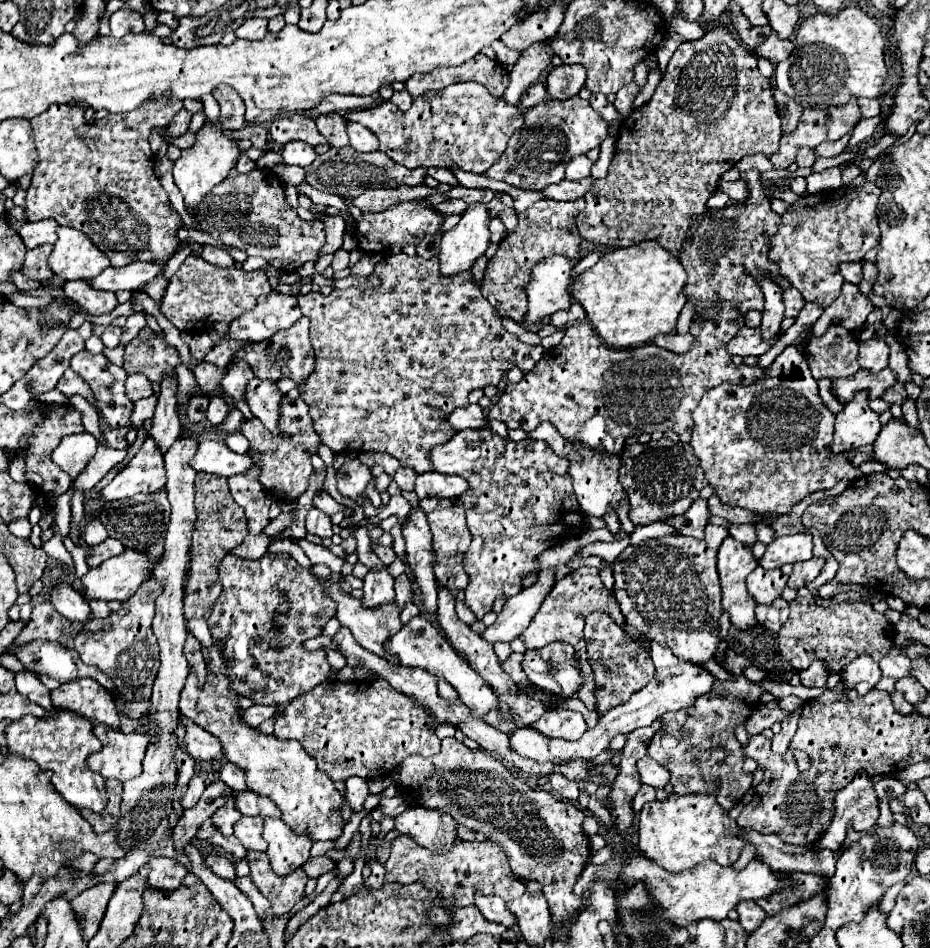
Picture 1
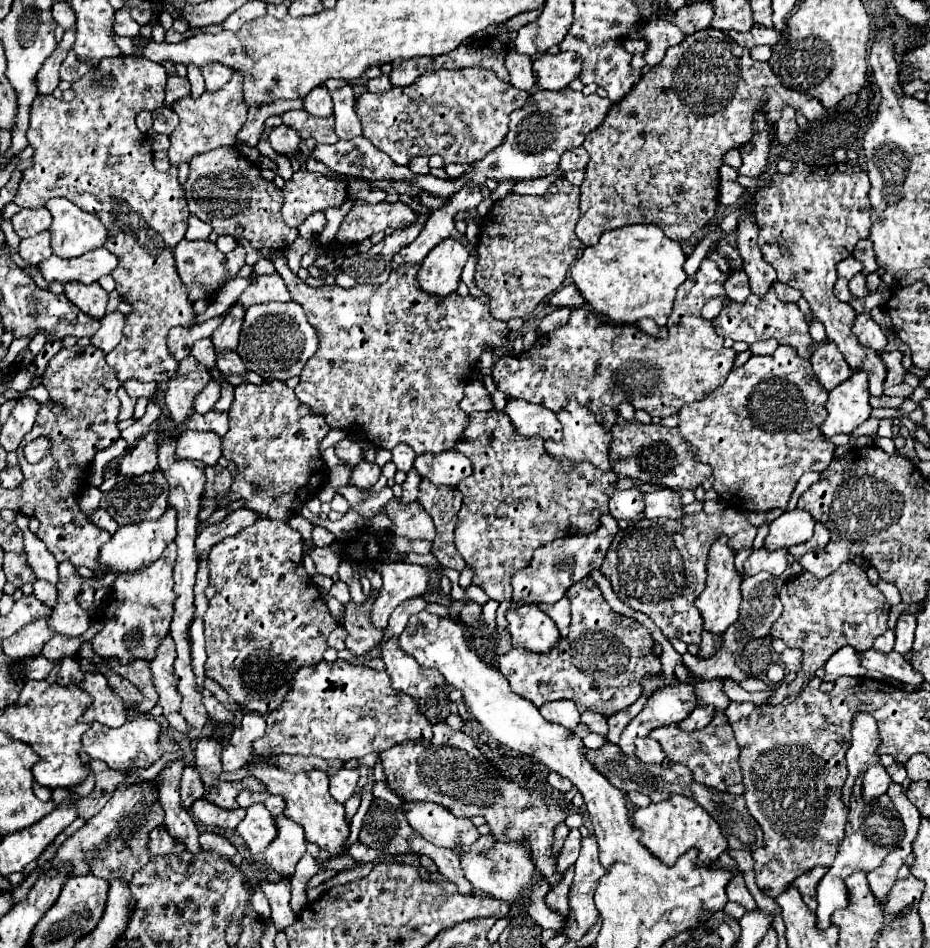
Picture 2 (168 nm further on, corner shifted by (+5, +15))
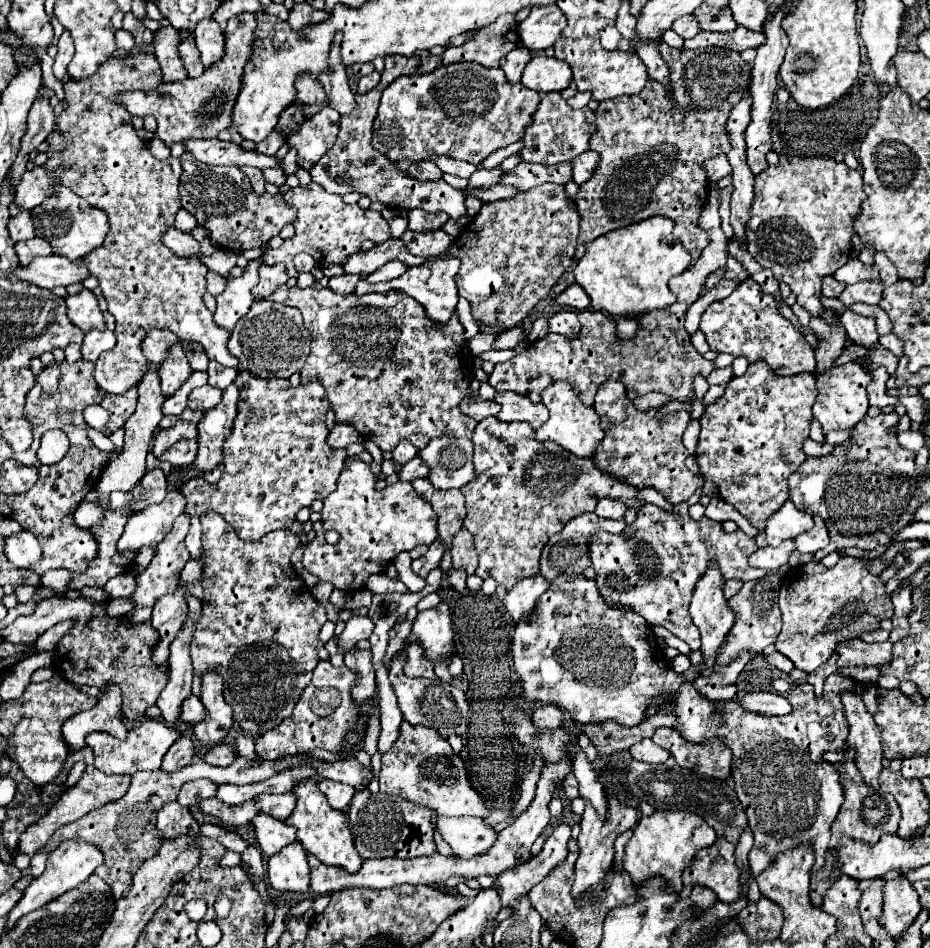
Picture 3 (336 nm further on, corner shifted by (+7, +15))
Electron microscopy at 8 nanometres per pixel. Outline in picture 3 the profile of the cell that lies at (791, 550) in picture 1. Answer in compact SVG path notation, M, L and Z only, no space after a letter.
M786 501L766 523L766 539L770 547L778 547L786 539L794 539L800 533L806 533L812 529L814 521L810 515L802 513L800 509L794 507L792 501Z

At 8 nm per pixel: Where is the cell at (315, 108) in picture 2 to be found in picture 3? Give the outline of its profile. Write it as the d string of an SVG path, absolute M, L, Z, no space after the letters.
M302 75L296 81L296 91L298 91L298 101L304 105L316 105L316 103L326 103L326 93L320 81L312 75Z

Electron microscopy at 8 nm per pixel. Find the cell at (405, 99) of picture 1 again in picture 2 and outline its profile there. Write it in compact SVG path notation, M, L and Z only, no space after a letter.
M382 75L382 77L376 77L376 79L368 79L366 89L368 89L370 93L384 93L384 91L390 91L392 85L390 85L388 75Z

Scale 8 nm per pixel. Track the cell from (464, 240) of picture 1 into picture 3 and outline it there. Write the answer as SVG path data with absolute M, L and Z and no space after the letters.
M430 257L426 259L422 265L416 265L416 267L410 267L404 275L388 281L388 283L368 283L366 279L360 279L354 293L388 293L390 289L398 289L398 291L404 291L408 293L410 297L414 297L424 309L426 309L426 315L436 321L436 323L446 323L454 309L456 309L456 303L458 303L458 289L456 289L456 275L458 275L458 269L460 269L460 259L458 257Z

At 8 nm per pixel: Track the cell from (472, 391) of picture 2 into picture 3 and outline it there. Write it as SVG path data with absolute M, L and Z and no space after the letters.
M474 379L470 383L470 389L472 389L472 395L464 399L464 403L460 403L460 411L476 421L482 421L490 415L496 415L500 411L500 405L496 405L496 401L486 401L478 395L478 389L480 389L480 381Z

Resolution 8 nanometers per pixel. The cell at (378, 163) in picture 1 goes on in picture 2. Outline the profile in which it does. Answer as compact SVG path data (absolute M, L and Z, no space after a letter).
M414 157L414 161L410 161L408 169L416 175L430 175L430 165L428 165L428 157Z

